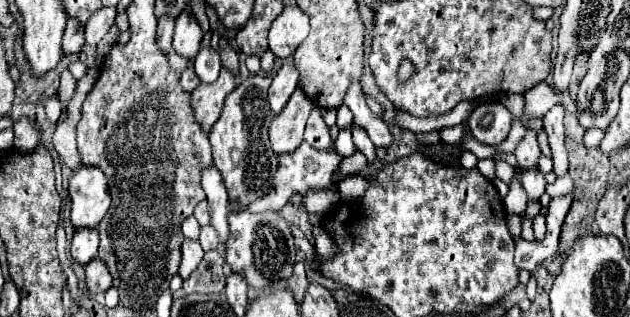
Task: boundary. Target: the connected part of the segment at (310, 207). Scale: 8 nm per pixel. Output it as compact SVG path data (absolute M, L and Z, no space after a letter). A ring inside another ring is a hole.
M309 191L303 196L303 204L309 213L325 214L337 199L339 194L333 195L330 191Z

